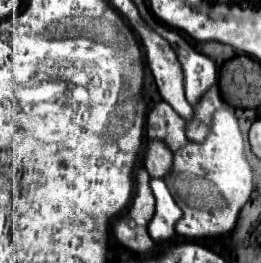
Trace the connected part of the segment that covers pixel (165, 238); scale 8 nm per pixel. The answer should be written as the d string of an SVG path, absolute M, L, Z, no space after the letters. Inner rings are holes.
M152 179L150 185L156 197L156 213L148 225L148 233L156 243L168 243L176 237L174 227L182 219L182 209L176 205L162 179Z

